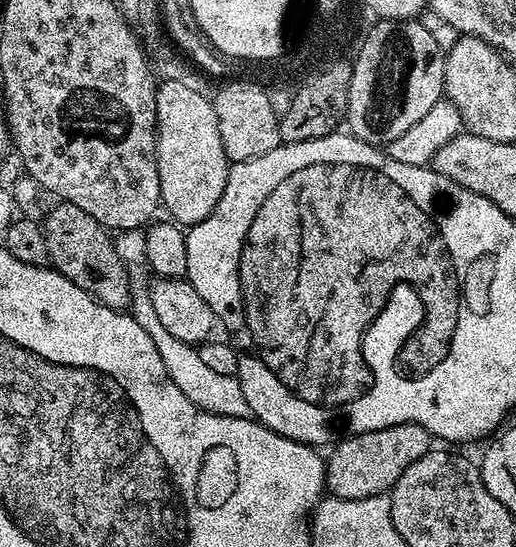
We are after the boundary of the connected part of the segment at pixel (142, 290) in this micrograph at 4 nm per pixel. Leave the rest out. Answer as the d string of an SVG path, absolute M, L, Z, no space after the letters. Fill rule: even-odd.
M137 279L130 282L132 287L132 299L130 301L131 316L151 336L155 343L155 348L159 350L159 355L163 355L163 367L167 367L167 375L171 375L171 379L175 379L175 387L179 387L179 391L183 391L183 395L187 395L187 399L191 399L191 403L195 403L203 411L215 413L218 417L253 417L251 407L247 407L247 399L243 396L243 387L237 376L219 375L213 368L207 367L207 363L203 363L203 359L199 359L197 349L194 346L183 343L183 339L175 339L165 330L163 323L160 322L159 315L152 306L151 297L149 295L149 286L143 280Z

